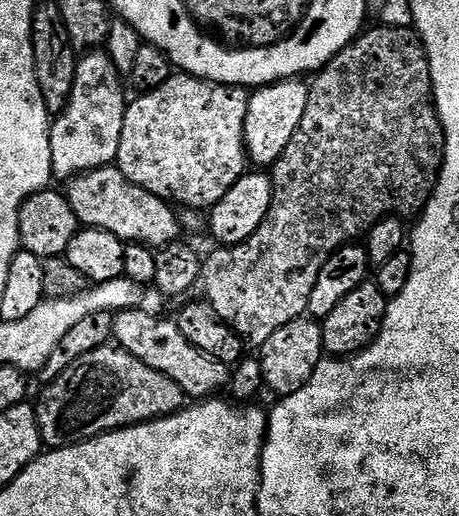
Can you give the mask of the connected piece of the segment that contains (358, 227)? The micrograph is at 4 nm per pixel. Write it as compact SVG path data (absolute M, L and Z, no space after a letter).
M384 27L364 30L355 42L350 43L340 55L336 55L322 71L314 76L315 83L310 84L309 105L305 105L305 117L301 117L301 125L297 133L293 133L293 141L285 145L285 153L275 162L273 168L273 190L271 192L271 208L267 219L251 234L244 243L235 243L231 247L220 246L211 256L203 259L203 268L199 274L197 291L202 298L231 326L243 339L244 344L262 349L265 341L281 329L281 325L289 325L289 321L302 319L308 314L309 293L313 293L313 285L317 285L317 277L329 261L329 257L340 247L354 244L362 240L367 232L373 229L384 217L394 213L399 217L418 216L431 200L435 192L435 183L439 179L439 170L443 168L443 126L435 113L435 97L431 93L431 70L427 60L427 50L423 41L411 27Z

